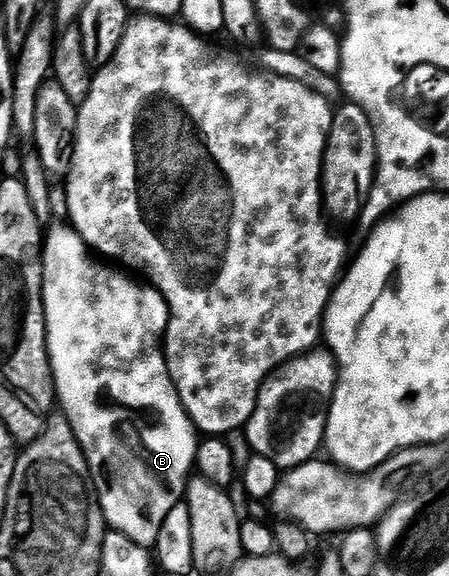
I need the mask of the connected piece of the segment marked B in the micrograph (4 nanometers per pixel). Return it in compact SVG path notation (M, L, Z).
M55 222L50 225L52 228L46 233L43 250L47 353L53 357L51 369L57 377L57 396L60 401L69 399L72 388L79 401L72 406L70 415L95 416L92 420L77 420L76 417L71 420L71 429L88 449L103 452L106 448L119 447L119 472L109 473L107 484L95 485L108 529L125 534L125 538L138 544L154 546L169 510L184 499L201 439L167 369L165 337L171 311L158 288L118 272L123 271L118 267L110 268L85 243L82 235L67 224Z

